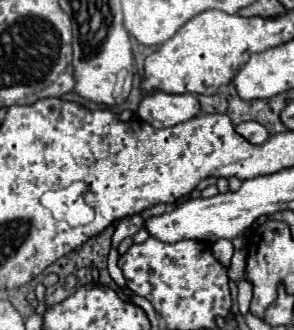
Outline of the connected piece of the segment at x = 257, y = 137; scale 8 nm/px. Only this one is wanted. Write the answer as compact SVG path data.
M242 122L242 124L236 126L236 132L240 136L244 136L252 144L264 144L270 138L268 130L262 124L258 124L258 122Z

